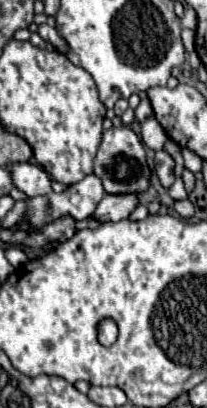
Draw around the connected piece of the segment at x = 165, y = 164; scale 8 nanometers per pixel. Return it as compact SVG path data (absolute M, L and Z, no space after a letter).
M167 150L157 152L157 154L155 154L155 166L157 166L157 174L159 174L161 184L163 184L165 188L169 188L169 186L173 184L173 180L175 180L175 174L173 174L175 162L173 162L171 154L169 154Z

